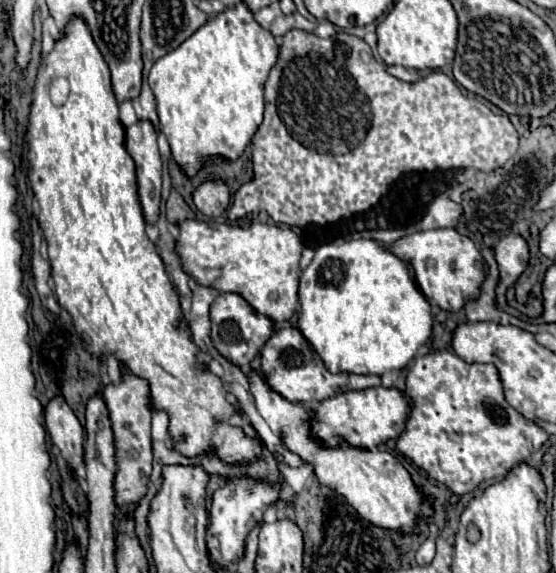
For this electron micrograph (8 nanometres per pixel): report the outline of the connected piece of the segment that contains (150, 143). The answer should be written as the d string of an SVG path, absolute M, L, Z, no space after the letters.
M139 120L125 132L127 152L137 166L139 200L147 222L155 222L161 202L161 156L157 148L157 132L151 122Z

